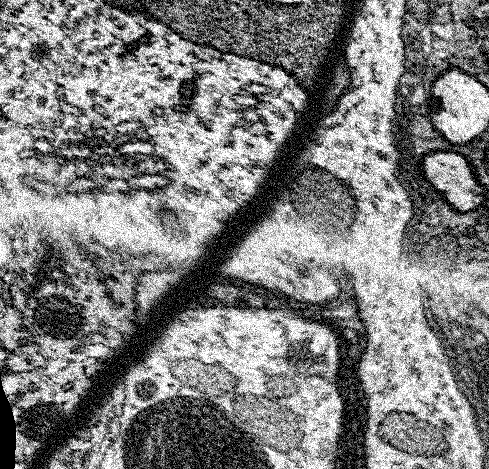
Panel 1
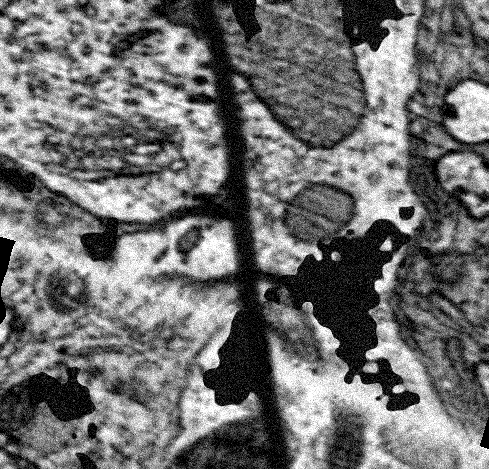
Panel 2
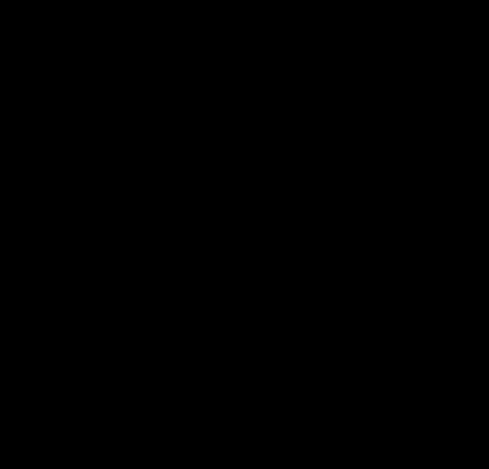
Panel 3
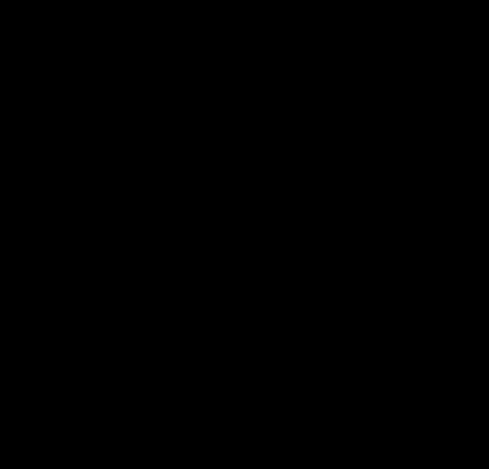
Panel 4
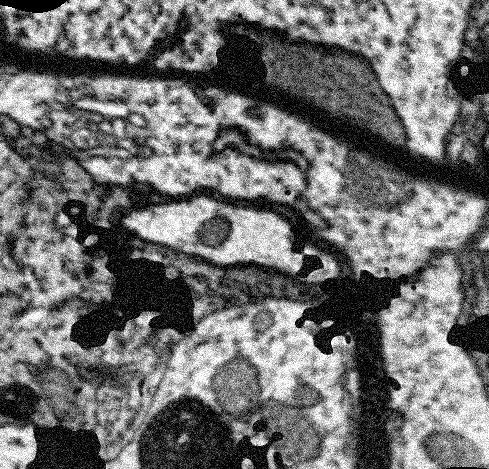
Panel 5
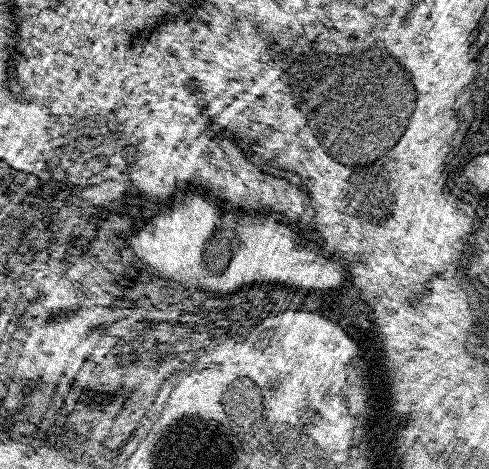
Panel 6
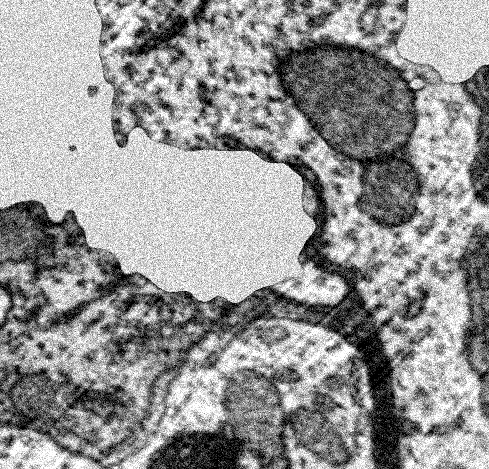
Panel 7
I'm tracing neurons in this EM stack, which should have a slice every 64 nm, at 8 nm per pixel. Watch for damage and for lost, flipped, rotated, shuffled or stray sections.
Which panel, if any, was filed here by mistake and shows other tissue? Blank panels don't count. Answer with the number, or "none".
none

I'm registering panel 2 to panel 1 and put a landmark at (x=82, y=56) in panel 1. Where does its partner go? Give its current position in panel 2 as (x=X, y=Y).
(x=63, y=61)

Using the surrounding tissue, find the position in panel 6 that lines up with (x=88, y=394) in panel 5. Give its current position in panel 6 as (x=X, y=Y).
(x=83, y=415)

